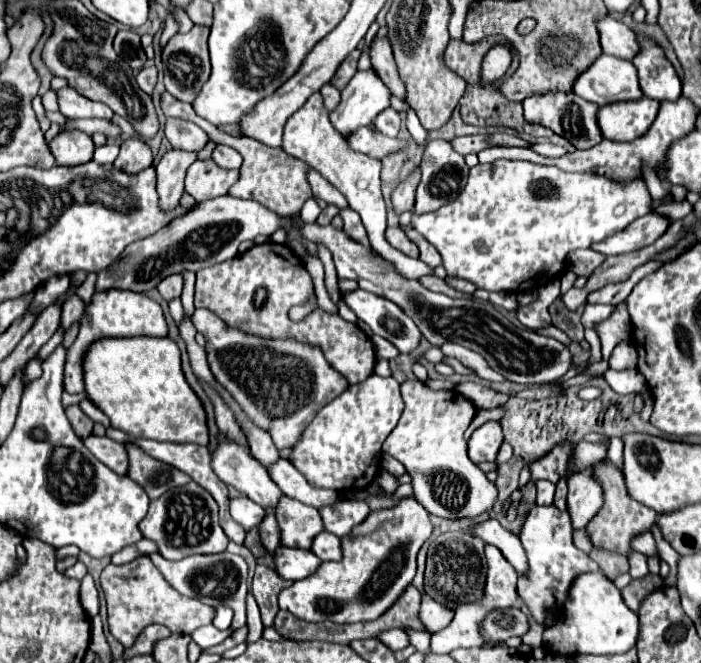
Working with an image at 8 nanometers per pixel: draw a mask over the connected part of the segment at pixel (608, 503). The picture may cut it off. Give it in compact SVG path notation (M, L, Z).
M608 460L600 462L596 466L596 478L600 480L600 484L604 486L604 506L602 510L590 520L590 524L586 526L586 530L590 530L590 538L594 542L594 546L600 546L600 548L608 548L608 550L618 550L622 552L624 556L630 552L630 540L640 534L640 532L646 532L654 522L656 522L656 516L654 510L650 510L648 506L642 506L640 502L636 502L630 494L628 494L628 488L624 484L624 476L622 472L610 464Z

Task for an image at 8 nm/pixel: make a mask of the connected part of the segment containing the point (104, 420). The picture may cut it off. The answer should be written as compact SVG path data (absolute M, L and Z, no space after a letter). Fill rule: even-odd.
M86 398L86 400L82 400L82 402L80 402L80 406L82 406L82 410L84 410L84 412L86 412L86 414L88 414L88 416L94 420L94 422L104 424L106 428L110 426L108 416L106 416L106 414L102 414L102 410L100 410L100 408L98 408L98 406L96 406L92 400L88 400L88 398Z

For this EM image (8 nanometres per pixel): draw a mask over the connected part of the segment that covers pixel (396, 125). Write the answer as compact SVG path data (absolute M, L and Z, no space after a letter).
M394 108L382 110L382 112L376 116L376 120L374 120L378 132L382 132L384 136L390 136L390 138L396 138L396 134L400 132L400 122L402 122L402 120L400 120L400 112L394 110Z

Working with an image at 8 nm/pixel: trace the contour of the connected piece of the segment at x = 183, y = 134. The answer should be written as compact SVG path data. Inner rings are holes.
M170 118L170 122L166 124L166 138L174 148L188 152L200 152L210 142L208 134L200 126L176 118Z

